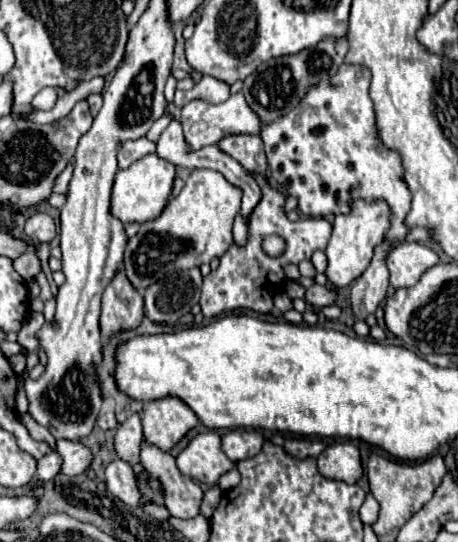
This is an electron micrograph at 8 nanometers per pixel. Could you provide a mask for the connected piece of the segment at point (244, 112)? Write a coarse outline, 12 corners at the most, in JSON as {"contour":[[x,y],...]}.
{"contour":[[241,92],[221,104],[193,100],[181,112],[199,150],[233,134],[261,134]]}

